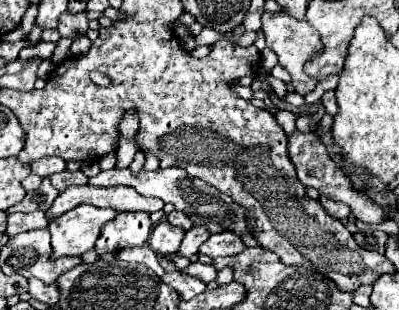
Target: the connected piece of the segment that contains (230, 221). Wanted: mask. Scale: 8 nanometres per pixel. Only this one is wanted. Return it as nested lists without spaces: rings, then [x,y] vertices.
[[[113,168],[91,178],[89,184],[91,186],[115,186],[115,184],[133,186],[141,196],[153,196],[153,198],[161,198],[163,202],[171,202],[177,210],[183,210],[195,224],[205,224],[211,234],[231,230],[241,236],[243,232],[247,232],[245,208],[241,208],[237,202],[233,202],[229,196],[209,186],[207,182],[199,178],[189,178],[183,168],[165,168],[165,170],[157,168],[153,172],[147,172],[147,170],[131,172],[129,168]]]

